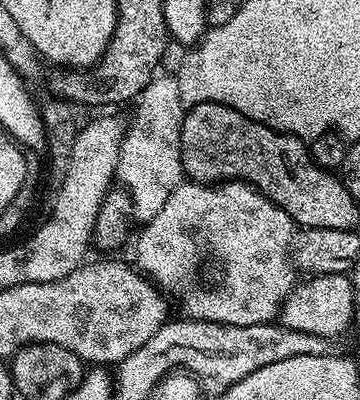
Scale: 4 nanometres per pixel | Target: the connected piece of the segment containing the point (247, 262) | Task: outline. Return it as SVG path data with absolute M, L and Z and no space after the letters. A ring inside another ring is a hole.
M190 179L184 180L173 191L173 195L169 195L169 199L165 199L165 203L161 207L161 211L157 211L157 215L153 215L150 221L142 226L143 230L139 233L139 242L135 245L134 264L172 302L179 301L179 309L184 318L192 321L212 321L213 323L221 323L222 325L236 325L237 327L249 327L250 325L265 325L274 322L277 317L277 310L281 305L281 298L288 291L295 288L297 284L296 266L293 264L292 249L293 242L297 237L297 226L294 219L285 212L279 205L274 205L268 197L260 193L254 185L247 184L246 181L225 181L222 183L200 183Z

